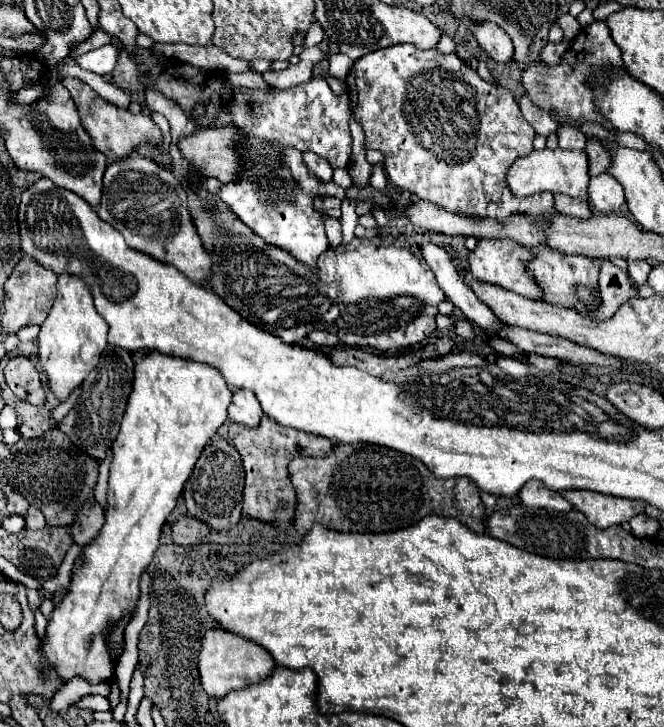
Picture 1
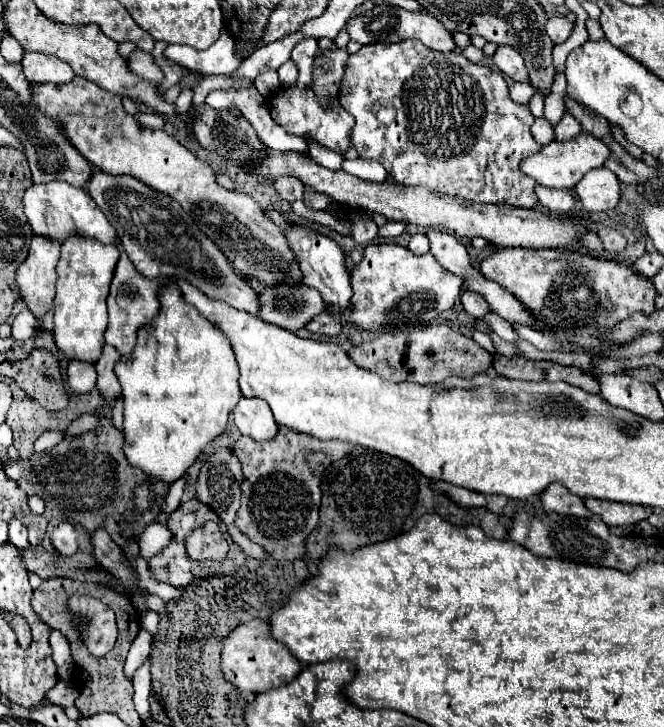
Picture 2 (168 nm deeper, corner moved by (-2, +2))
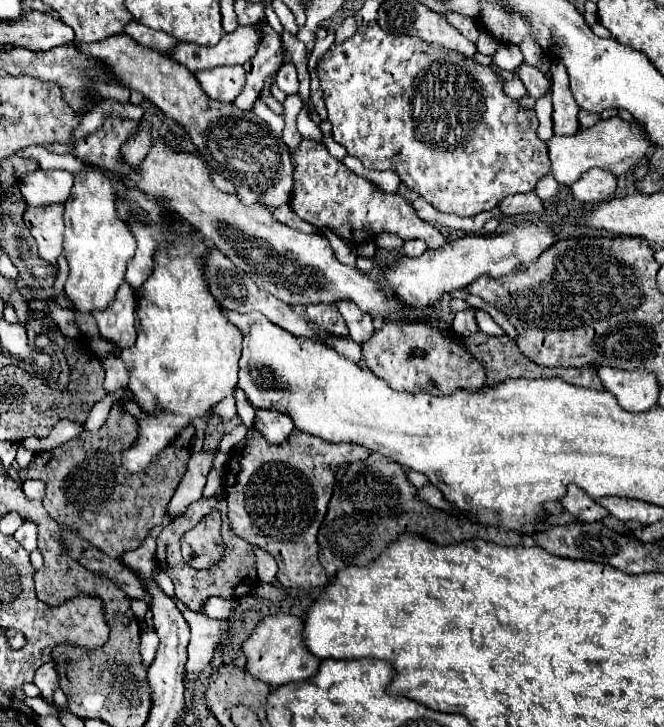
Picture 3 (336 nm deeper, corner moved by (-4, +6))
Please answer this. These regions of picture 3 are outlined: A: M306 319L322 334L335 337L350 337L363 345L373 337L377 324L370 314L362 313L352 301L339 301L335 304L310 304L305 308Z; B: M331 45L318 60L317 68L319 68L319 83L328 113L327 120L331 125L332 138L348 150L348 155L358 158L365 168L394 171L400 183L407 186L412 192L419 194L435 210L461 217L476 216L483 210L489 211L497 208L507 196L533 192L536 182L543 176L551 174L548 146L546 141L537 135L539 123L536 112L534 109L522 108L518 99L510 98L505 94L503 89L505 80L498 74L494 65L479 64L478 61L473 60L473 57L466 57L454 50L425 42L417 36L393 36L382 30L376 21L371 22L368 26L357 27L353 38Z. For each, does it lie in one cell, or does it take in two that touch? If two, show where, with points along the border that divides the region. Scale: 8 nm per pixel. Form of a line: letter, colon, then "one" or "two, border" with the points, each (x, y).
A: two, border (335, 304), (337, 312), (344, 320), (349, 336)
B: one

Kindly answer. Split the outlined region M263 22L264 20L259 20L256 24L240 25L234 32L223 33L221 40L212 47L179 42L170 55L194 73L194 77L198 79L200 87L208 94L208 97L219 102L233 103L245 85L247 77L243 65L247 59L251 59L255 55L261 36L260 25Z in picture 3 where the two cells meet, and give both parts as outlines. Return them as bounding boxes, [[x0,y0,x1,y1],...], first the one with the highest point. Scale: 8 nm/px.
[[170,20,263,73],[194,65,246,103]]

